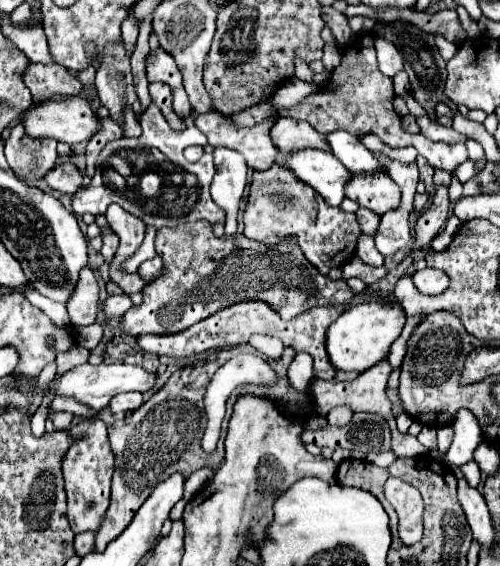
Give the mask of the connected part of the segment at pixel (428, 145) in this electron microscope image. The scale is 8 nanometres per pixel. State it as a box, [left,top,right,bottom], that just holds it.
[279,35,467,173]

